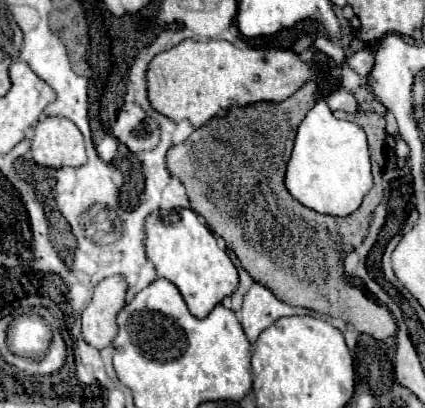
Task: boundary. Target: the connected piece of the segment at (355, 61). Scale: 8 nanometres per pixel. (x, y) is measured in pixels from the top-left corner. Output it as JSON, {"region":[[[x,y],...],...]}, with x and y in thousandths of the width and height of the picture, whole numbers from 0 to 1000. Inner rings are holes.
{"region":[[[854,118],[845,127],[835,127],[821,147],[816,147],[816,162],[826,162],[845,186],[864,186],[878,162],[882,162],[882,132],[873,118]]]}

